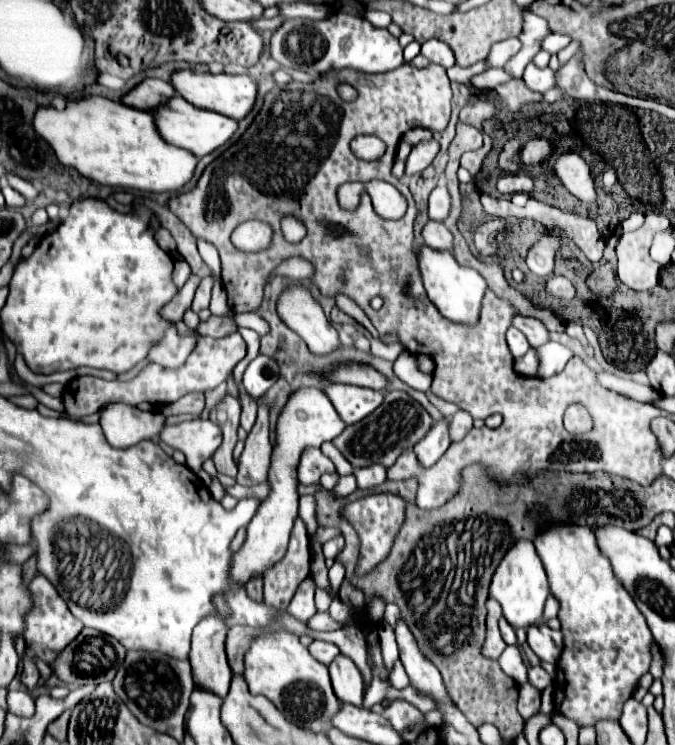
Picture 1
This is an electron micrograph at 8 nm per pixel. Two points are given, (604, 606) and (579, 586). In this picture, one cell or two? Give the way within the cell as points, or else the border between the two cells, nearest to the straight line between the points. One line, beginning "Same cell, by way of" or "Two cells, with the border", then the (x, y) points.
Same cell, by way of (592, 593)

